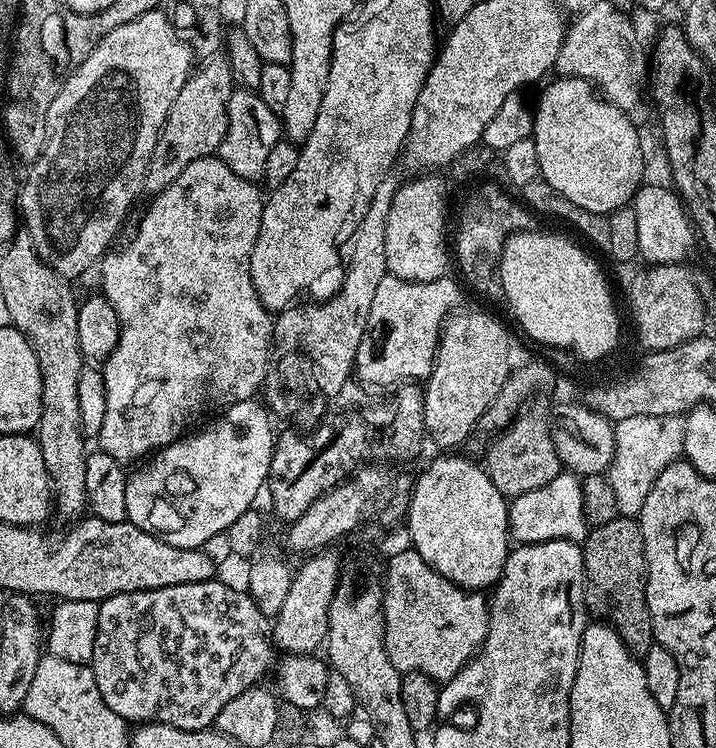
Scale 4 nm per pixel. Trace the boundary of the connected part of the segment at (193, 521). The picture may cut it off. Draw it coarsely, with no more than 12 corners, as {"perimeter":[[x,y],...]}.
{"perimeter":[[230,405],[129,475],[127,523],[203,548],[250,511],[273,417]]}

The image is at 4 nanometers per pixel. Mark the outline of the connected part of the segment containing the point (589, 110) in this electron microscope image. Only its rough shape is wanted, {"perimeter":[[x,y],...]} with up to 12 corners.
{"perimeter":[[588,81],[534,104],[540,178],[594,214],[645,179],[637,125]]}

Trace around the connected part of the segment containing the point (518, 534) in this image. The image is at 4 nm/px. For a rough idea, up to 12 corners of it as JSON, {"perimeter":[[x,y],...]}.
{"perimeter":[[561,470],[511,497],[517,545],[583,541],[581,477]]}

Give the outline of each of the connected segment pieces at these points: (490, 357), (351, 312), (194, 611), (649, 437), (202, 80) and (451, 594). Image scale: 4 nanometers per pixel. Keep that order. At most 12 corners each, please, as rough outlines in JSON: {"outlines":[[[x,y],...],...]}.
{"outlines":[[[484,312],[445,320],[423,422],[462,443],[512,371]],[[401,177],[378,182],[344,285],[274,320],[288,354],[312,340],[322,388],[354,376],[386,266],[386,218]],[[220,578],[99,601],[90,667],[133,725],[202,732],[272,664]],[[683,415],[615,423],[606,473],[617,513],[634,518],[679,457]],[[227,55],[189,75],[158,134],[143,191],[155,194],[226,138]],[[411,547],[387,557],[384,645],[447,682],[488,633],[480,590]]]}

